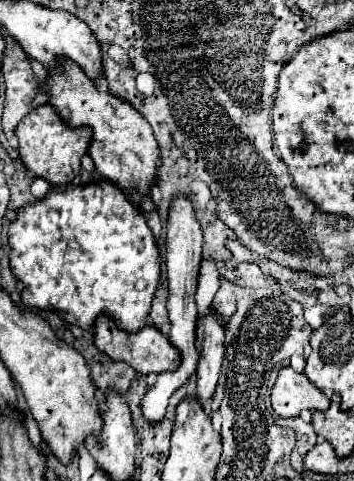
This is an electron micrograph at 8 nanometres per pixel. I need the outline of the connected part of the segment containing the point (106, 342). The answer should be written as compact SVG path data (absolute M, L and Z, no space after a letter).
M99 315L95 321L95 345L101 353L109 355L115 361L125 361L141 375L175 371L175 367L181 363L181 353L171 345L169 337L153 325L145 325L139 333L121 333L119 327L113 325L113 319L109 319L107 315Z

